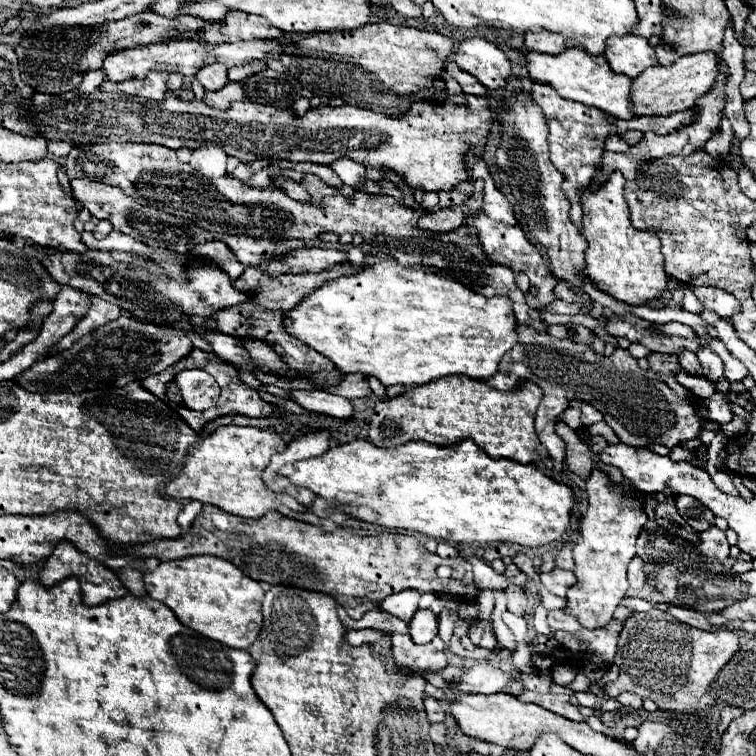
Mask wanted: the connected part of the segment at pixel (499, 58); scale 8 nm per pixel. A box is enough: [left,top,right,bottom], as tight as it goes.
[455,38,511,90]

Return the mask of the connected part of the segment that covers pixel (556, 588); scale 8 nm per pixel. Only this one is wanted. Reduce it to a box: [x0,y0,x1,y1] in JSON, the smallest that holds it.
[541,568,575,596]

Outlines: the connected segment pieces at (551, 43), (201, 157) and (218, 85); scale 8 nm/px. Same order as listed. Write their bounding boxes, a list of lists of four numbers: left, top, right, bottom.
[[525,32,565,54],[189,146,227,178],[197,64,229,90]]

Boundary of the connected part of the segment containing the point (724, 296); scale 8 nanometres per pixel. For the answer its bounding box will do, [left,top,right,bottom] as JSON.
[693,286,741,318]

